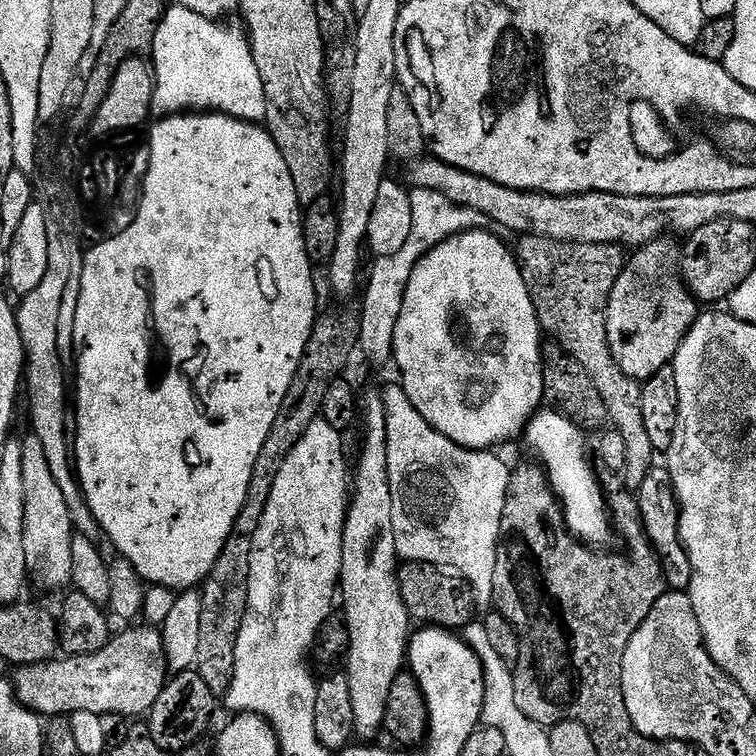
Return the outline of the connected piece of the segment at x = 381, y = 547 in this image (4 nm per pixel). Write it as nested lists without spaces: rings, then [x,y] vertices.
[[[379,391],[365,396],[363,393],[362,424],[363,420],[368,433],[364,436],[360,461],[354,464],[354,491],[344,519],[338,592],[342,600],[344,596],[342,615],[350,630],[346,675],[350,682],[350,702],[354,705],[356,736],[364,739],[361,741],[372,742],[376,735],[381,735],[390,688],[406,668],[410,617],[397,580],[394,510],[386,466],[386,406]]]

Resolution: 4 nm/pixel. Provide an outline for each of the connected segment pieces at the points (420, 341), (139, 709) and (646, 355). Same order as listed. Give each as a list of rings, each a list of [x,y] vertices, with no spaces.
[[[477,230],[463,232],[450,237],[446,242],[434,246],[430,254],[426,254],[414,266],[410,274],[410,282],[406,286],[406,294],[402,302],[402,314],[398,314],[398,326],[394,326],[394,368],[400,371],[398,383],[404,389],[406,398],[438,430],[438,434],[446,434],[450,442],[463,448],[472,448],[475,452],[495,449],[495,444],[504,444],[521,435],[527,429],[528,423],[537,412],[541,411],[545,403],[544,398],[544,353],[542,351],[542,329],[538,322],[538,314],[534,310],[534,302],[530,302],[530,290],[526,290],[526,282],[522,278],[520,263],[516,261],[513,249],[507,248],[495,231]]]
[[[152,626],[129,628],[132,628],[129,632],[120,632],[117,636],[115,633],[108,644],[94,654],[64,656],[48,660],[45,664],[17,667],[11,682],[22,706],[41,718],[68,718],[73,712],[82,710],[99,716],[118,714],[127,718],[140,718],[151,713],[170,676],[164,638]]]
[[[661,238],[635,249],[625,259],[624,268],[618,274],[618,282],[614,282],[614,290],[610,294],[606,318],[610,354],[622,370],[622,374],[637,382],[648,380],[654,374],[658,374],[658,370],[671,365],[678,346],[682,346],[686,334],[694,326],[698,315],[698,301],[685,288],[684,280],[680,277],[681,249],[672,240],[675,239]]]

